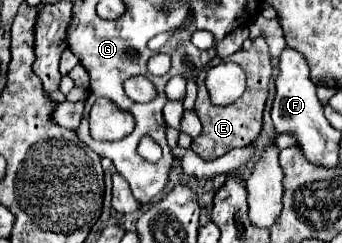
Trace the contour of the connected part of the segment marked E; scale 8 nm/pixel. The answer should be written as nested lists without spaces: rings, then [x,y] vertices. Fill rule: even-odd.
[[[255,39],[251,49],[249,51],[237,51],[233,53],[229,59],[225,61],[233,61],[237,63],[245,73],[247,73],[247,89],[245,89],[245,95],[241,95],[235,103],[231,105],[225,105],[225,107],[215,107],[211,105],[209,101],[209,93],[207,93],[207,87],[205,87],[205,71],[209,67],[215,67],[217,63],[221,63],[221,59],[213,59],[205,69],[199,71],[197,75],[197,85],[199,85],[199,93],[197,93],[197,101],[195,101],[195,111],[203,123],[203,131],[199,137],[195,137],[191,141],[191,149],[205,161],[213,161],[221,155],[225,155],[227,151],[231,149],[237,149],[237,147],[245,147],[249,143],[255,141],[255,137],[261,133],[261,127],[263,127],[263,107],[265,107],[265,101],[267,101],[267,87],[269,87],[269,81],[271,81],[271,63],[269,63],[269,49],[267,49],[267,43],[265,39]]]

